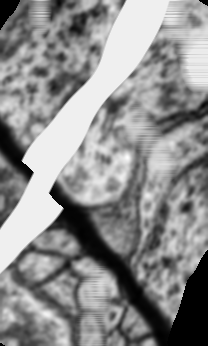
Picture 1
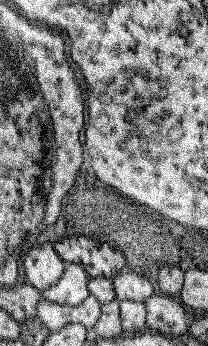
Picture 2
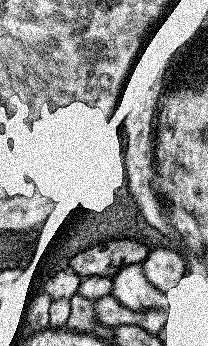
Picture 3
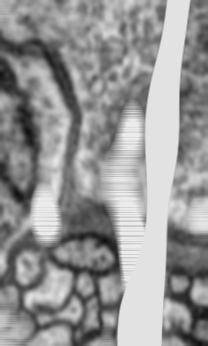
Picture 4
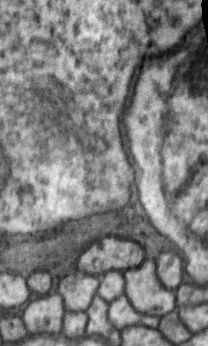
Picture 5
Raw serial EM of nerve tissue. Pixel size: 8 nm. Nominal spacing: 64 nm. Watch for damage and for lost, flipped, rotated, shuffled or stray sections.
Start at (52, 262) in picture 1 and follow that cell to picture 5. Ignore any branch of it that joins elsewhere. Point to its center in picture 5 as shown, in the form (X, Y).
(73, 323)

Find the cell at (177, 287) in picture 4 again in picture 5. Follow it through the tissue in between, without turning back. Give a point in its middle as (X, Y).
(39, 283)

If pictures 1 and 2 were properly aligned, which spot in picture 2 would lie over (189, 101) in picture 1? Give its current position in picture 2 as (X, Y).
(85, 54)

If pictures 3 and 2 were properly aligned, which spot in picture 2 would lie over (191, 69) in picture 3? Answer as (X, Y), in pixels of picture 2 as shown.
(4, 70)

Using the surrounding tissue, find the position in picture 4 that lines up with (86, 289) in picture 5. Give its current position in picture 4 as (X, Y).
(104, 287)

